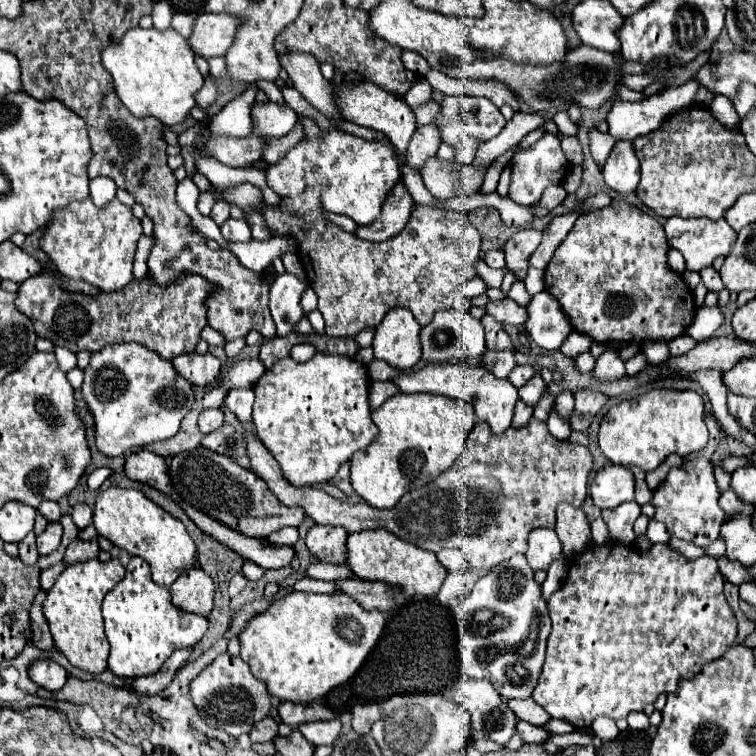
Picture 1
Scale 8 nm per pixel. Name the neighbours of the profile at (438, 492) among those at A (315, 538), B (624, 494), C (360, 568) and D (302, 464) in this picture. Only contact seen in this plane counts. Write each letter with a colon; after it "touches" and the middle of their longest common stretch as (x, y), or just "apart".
A: touches (334, 525)
B: touches (588, 483)
C: touches (395, 536)
D: touches (281, 469)

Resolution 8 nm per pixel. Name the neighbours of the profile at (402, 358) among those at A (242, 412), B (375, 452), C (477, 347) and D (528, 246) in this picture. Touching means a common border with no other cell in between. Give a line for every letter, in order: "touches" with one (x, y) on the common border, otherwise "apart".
A: apart
B: apart
C: touches (420, 342)
D: apart

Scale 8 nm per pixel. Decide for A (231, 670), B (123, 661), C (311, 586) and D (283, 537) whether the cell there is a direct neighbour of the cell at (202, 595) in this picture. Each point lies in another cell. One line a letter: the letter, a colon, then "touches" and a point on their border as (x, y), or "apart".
A: apart
B: touches (181, 608)
C: apart
D: apart

